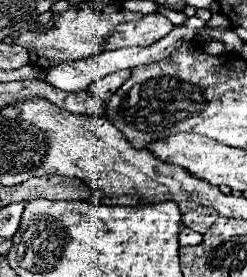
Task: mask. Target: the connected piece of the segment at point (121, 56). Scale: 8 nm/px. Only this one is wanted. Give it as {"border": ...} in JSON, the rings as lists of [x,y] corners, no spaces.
{"border":[[[192,16],[186,20],[184,26],[176,26],[168,36],[160,38],[156,44],[148,46],[148,48],[124,48],[124,50],[112,50],[112,52],[98,52],[88,60],[72,60],[72,62],[64,62],[58,66],[52,66],[44,70],[44,82],[68,90],[68,92],[78,92],[82,88],[88,88],[88,84],[104,78],[106,74],[124,70],[124,68],[134,68],[134,66],[142,66],[142,64],[152,64],[158,60],[164,60],[170,56],[170,52],[176,48],[176,44],[182,44],[182,40],[192,40],[196,36],[196,30],[200,30],[206,22],[200,20],[198,16]]]}

